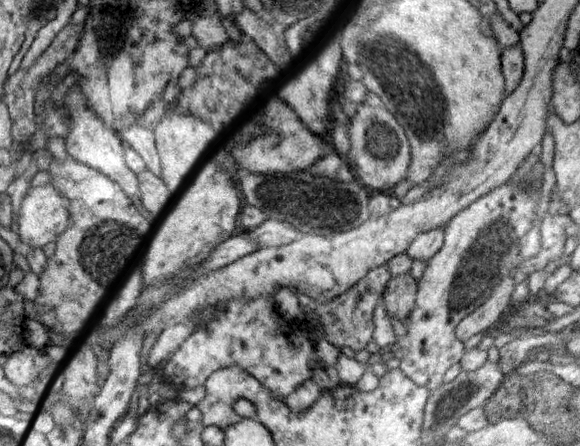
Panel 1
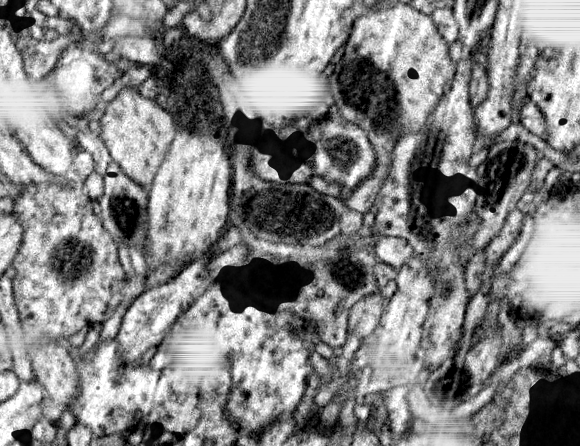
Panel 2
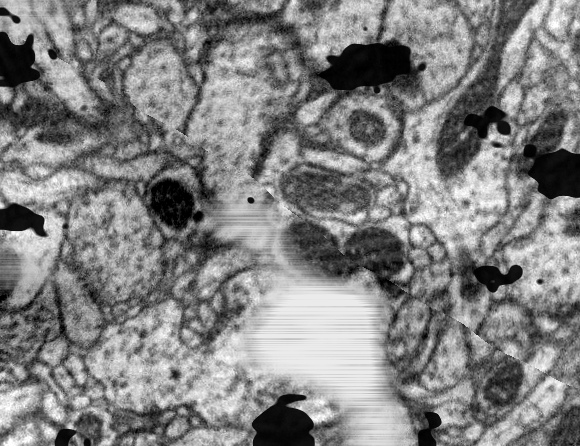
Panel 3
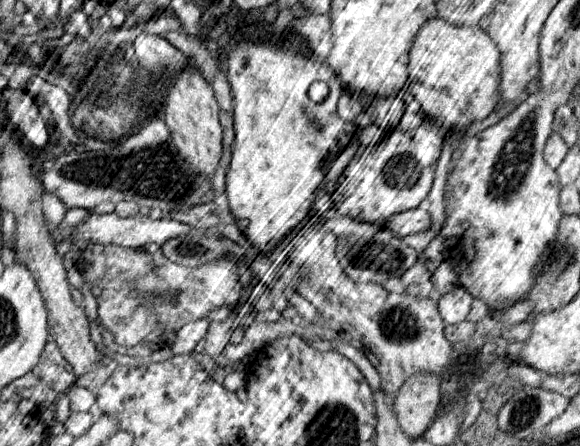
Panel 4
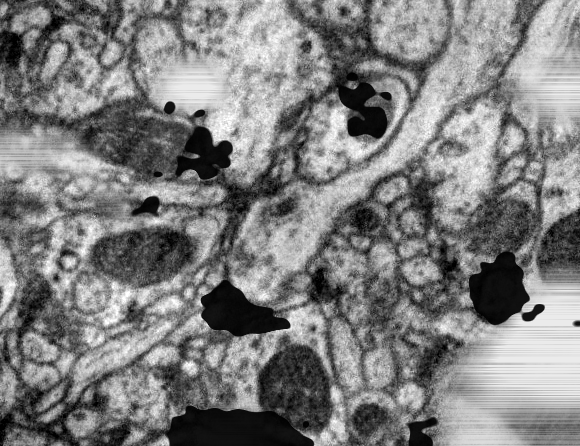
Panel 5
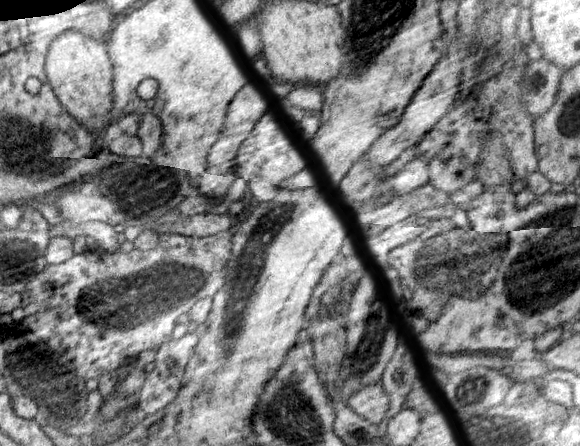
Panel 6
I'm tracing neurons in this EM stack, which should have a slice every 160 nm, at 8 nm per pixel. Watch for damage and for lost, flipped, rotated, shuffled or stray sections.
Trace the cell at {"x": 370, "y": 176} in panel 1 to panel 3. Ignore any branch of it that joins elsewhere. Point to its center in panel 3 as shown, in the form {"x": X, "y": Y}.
{"x": 364, "y": 125}

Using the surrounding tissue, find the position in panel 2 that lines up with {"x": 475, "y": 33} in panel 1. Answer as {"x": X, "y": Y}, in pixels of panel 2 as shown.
{"x": 437, "y": 44}

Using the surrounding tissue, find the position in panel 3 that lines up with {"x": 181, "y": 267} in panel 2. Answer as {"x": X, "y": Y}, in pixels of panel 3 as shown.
{"x": 219, "y": 248}

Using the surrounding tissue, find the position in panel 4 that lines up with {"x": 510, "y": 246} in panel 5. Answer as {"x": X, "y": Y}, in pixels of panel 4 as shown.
{"x": 553, "y": 291}

